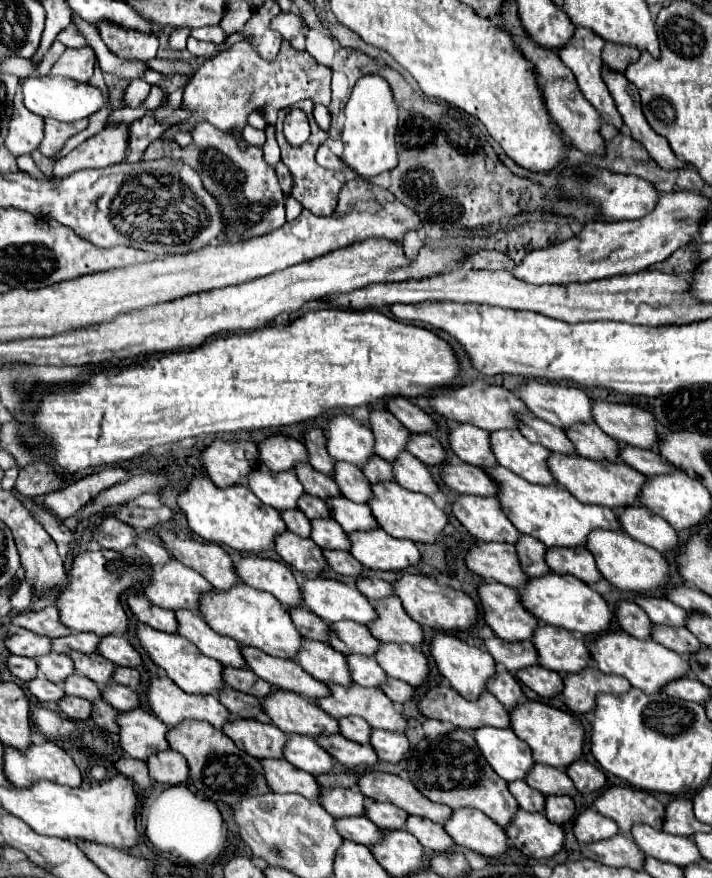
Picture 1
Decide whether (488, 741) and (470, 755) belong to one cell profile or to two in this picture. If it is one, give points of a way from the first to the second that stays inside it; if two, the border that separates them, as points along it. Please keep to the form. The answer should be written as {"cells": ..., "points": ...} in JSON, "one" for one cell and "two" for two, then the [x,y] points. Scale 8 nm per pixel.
{"cells":"two","points":[[474,734],[485,760],[508,783]]}

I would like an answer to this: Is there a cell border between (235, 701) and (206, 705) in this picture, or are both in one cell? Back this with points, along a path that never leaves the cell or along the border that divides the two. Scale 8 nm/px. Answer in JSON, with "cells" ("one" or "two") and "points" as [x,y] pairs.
{"cells":"two","points":[[218,695],[221,704],[224,704],[225,708],[228,708],[229,712],[232,712],[233,718]]}

